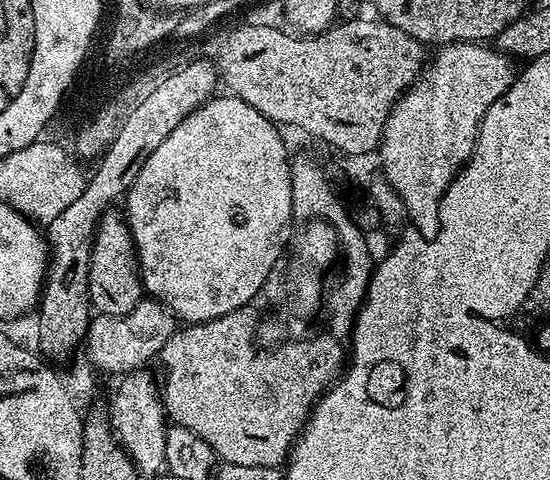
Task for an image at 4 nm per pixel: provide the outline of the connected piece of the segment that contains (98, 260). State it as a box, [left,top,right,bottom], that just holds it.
[88,208,145,316]

